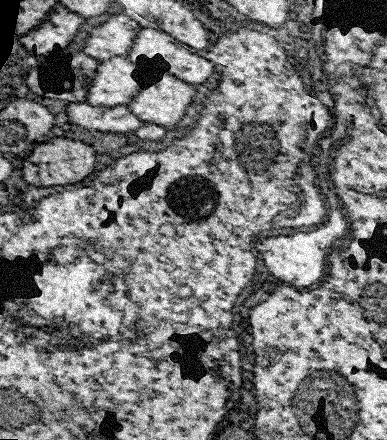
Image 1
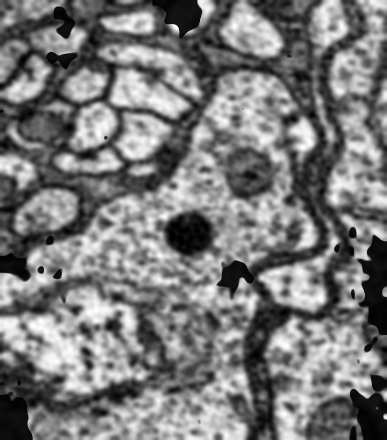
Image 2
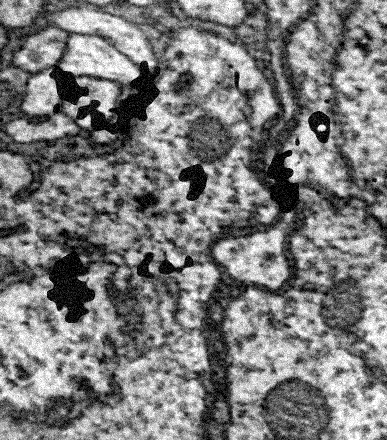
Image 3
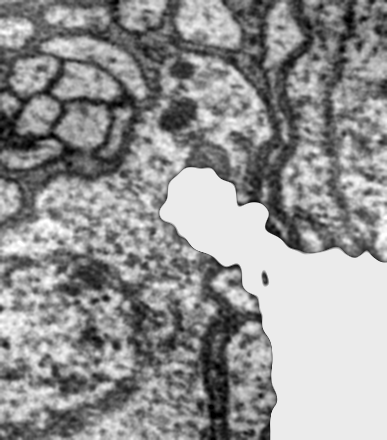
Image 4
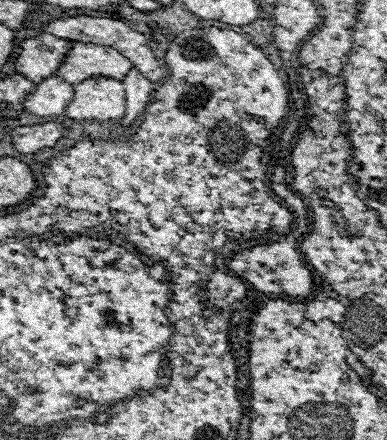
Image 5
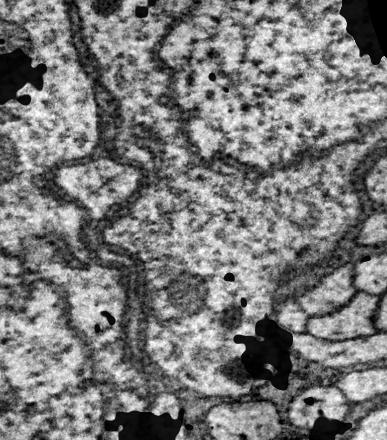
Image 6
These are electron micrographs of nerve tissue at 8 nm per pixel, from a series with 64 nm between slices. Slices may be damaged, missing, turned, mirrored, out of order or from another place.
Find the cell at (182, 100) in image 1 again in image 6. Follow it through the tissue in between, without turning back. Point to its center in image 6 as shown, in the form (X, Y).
(333, 290)

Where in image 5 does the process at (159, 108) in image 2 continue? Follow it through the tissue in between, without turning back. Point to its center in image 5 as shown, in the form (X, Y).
(85, 61)

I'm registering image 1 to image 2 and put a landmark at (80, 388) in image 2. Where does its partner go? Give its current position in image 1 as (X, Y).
(70, 340)

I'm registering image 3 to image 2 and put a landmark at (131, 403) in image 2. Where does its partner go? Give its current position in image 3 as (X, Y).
(97, 401)

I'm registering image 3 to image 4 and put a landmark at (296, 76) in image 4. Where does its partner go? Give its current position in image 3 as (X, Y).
(295, 45)

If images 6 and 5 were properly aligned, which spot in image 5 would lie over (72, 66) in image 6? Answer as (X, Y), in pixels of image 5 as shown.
(262, 388)

